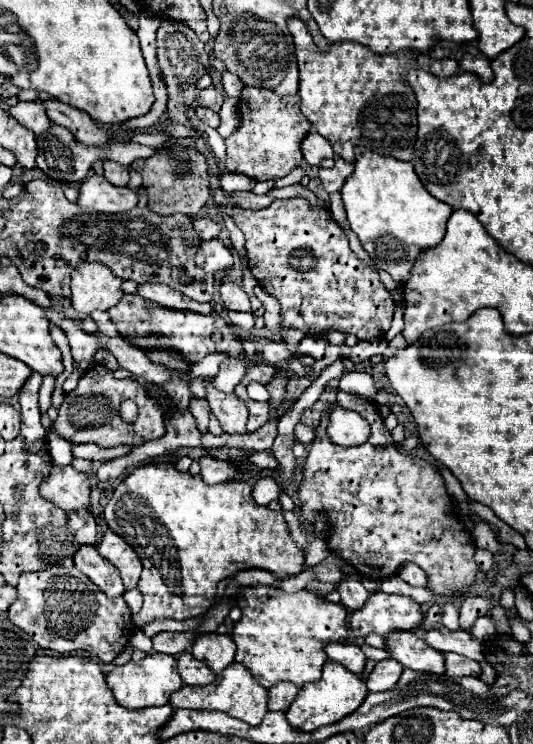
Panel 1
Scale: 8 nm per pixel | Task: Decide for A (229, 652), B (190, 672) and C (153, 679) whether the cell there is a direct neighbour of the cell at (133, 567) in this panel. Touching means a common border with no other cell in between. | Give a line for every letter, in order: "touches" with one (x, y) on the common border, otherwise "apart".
A: apart
B: apart
C: apart

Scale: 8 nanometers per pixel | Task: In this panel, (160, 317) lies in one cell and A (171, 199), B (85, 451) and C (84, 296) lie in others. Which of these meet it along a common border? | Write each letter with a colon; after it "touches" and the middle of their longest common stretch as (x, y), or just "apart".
A: apart
B: apart
C: touches (116, 303)

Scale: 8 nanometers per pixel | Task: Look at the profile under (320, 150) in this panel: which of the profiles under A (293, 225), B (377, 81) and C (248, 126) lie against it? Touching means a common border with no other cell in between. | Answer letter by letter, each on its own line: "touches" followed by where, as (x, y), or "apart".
A: apart
B: touches (325, 139)
C: touches (302, 143)

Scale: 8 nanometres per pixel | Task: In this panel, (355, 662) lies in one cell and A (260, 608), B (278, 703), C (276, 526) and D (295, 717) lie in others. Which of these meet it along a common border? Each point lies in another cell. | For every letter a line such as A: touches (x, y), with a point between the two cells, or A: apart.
A: touches (332, 643)
B: apart
C: apart
D: touches (344, 667)

